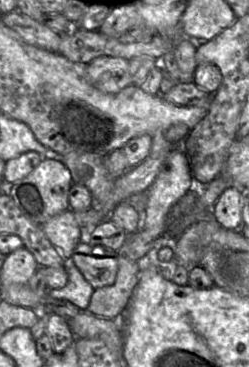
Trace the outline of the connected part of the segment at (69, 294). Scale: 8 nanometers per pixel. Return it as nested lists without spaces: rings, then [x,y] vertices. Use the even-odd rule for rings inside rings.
[[[66,259],[64,267],[68,274],[68,282],[63,288],[48,289],[47,295],[54,299],[67,300],[80,310],[86,310],[95,289],[71,259]]]

